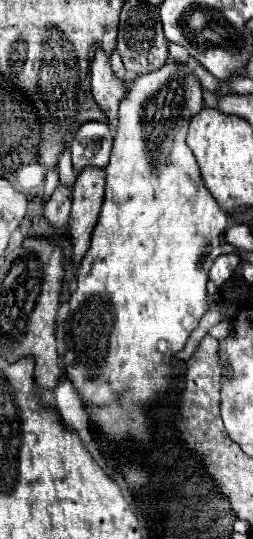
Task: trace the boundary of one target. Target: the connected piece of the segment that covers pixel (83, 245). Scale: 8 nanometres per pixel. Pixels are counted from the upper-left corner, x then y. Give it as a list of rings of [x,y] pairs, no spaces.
[[[85,168],[73,184],[69,234],[73,242],[73,264],[79,266],[91,244],[91,232],[97,224],[105,188],[105,170]]]

